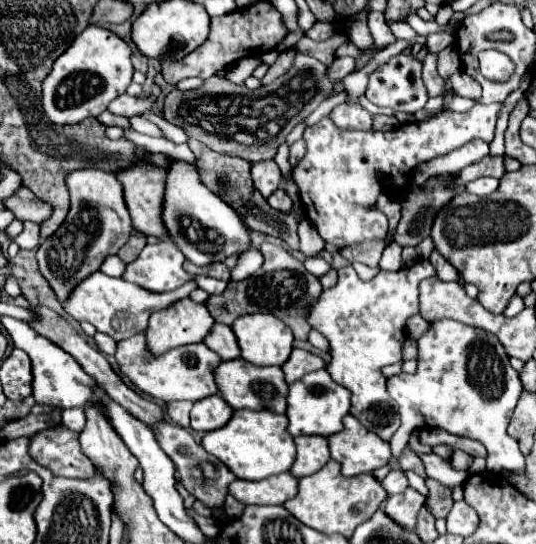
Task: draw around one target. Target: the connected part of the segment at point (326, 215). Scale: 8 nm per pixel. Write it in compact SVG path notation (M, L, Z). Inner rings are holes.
M501 102L475 104L465 114L449 110L437 118L431 118L425 122L401 124L395 130L386 132L373 130L345 132L345 130L335 128L333 122L329 120L329 116L325 116L319 124L315 124L303 132L307 152L305 152L305 158L295 166L295 182L301 190L301 200L303 200L303 206L307 210L305 212L307 218L315 224L317 232L321 234L321 238L325 242L335 244L339 248L361 244L361 242L371 242L371 240L385 240L387 216L375 208L377 196L383 194L385 190L389 190L389 194L401 192L401 188L407 186L413 168L421 162L427 162L427 160L433 160L445 152L451 152L473 138L481 138L485 142L491 142L493 134L495 134L495 124L497 124L497 118L499 118L499 112L503 110L503 106L505 104L501 104ZM379 174L383 174L387 178L379 180Z

